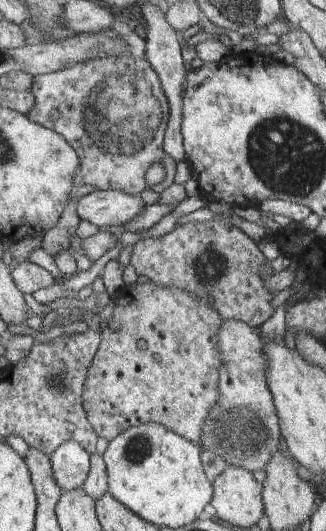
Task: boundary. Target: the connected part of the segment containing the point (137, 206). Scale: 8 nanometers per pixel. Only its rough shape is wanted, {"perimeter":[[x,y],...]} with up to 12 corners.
{"perimeter":[[96,189],[77,213],[99,228],[121,226],[145,208],[140,195]]}

